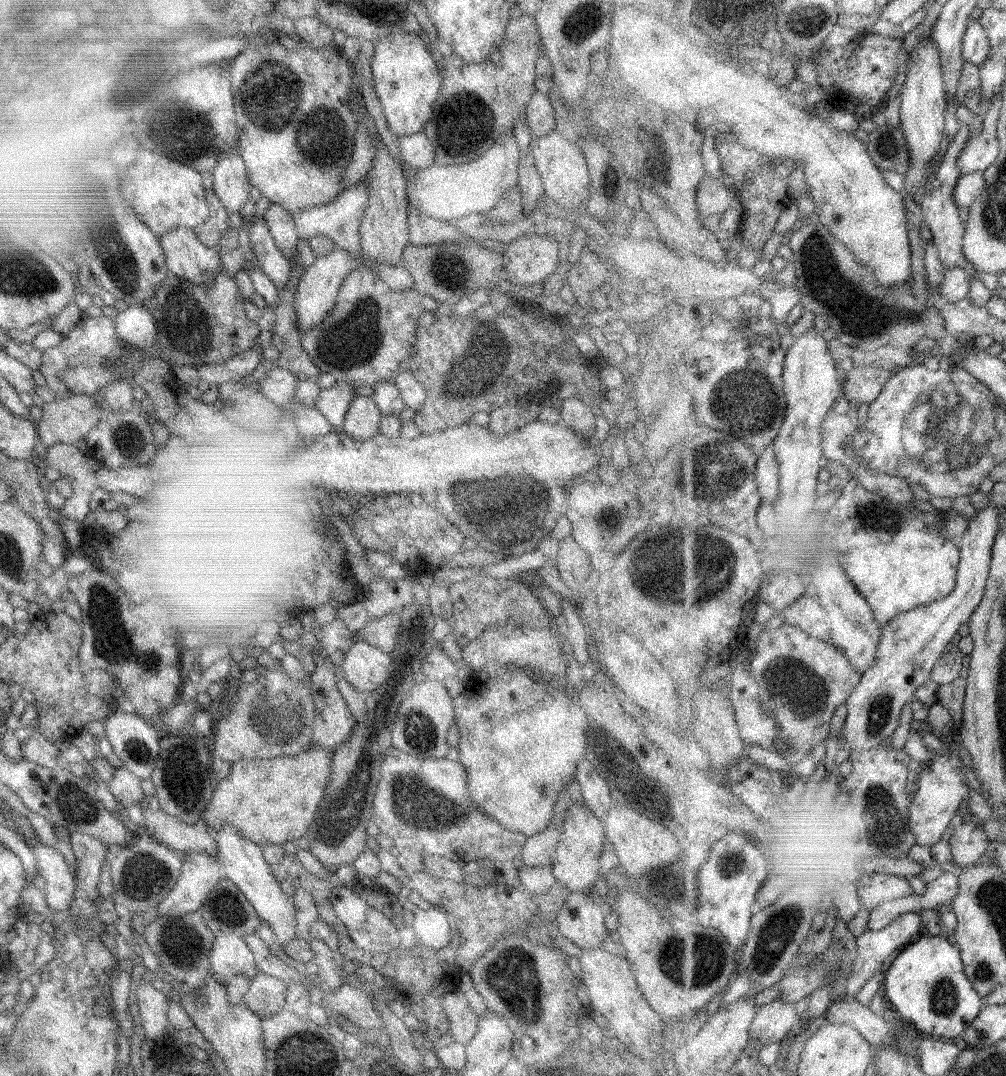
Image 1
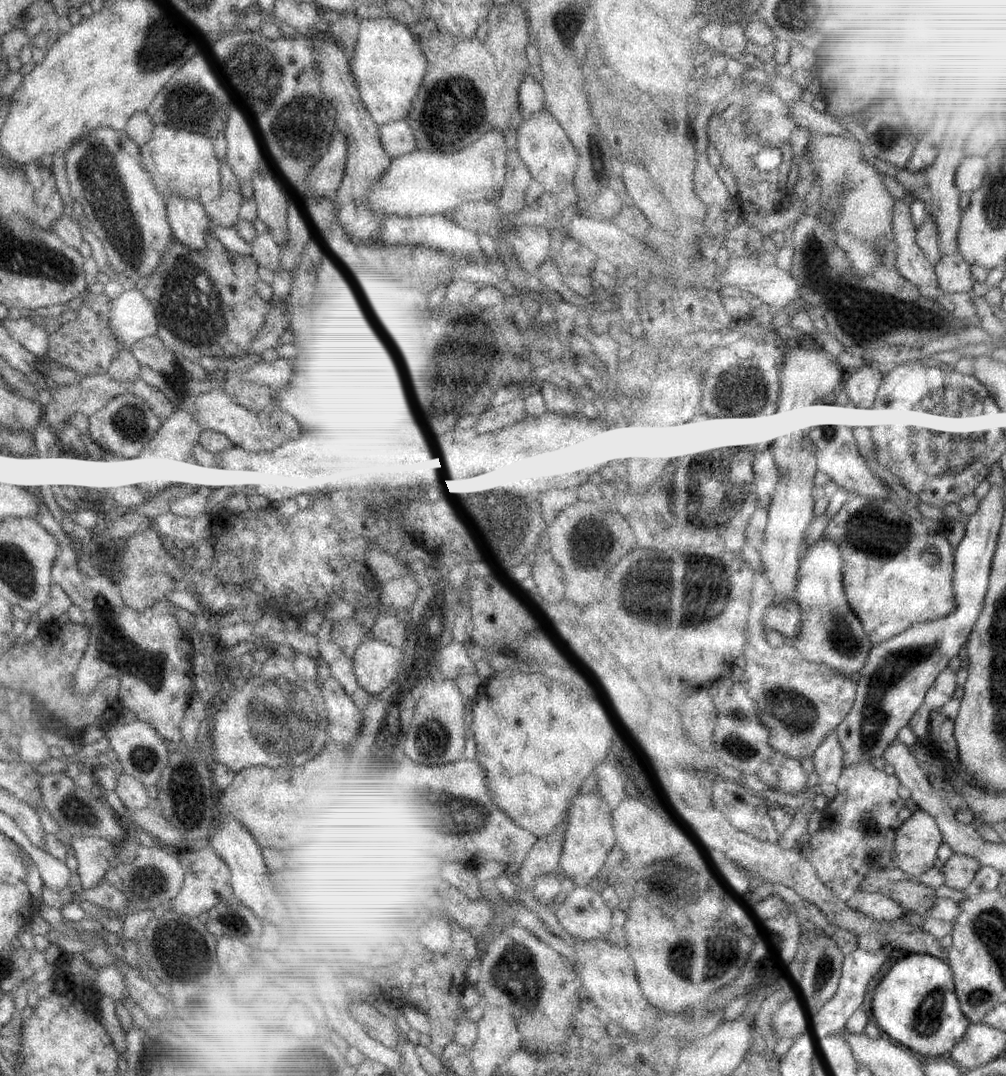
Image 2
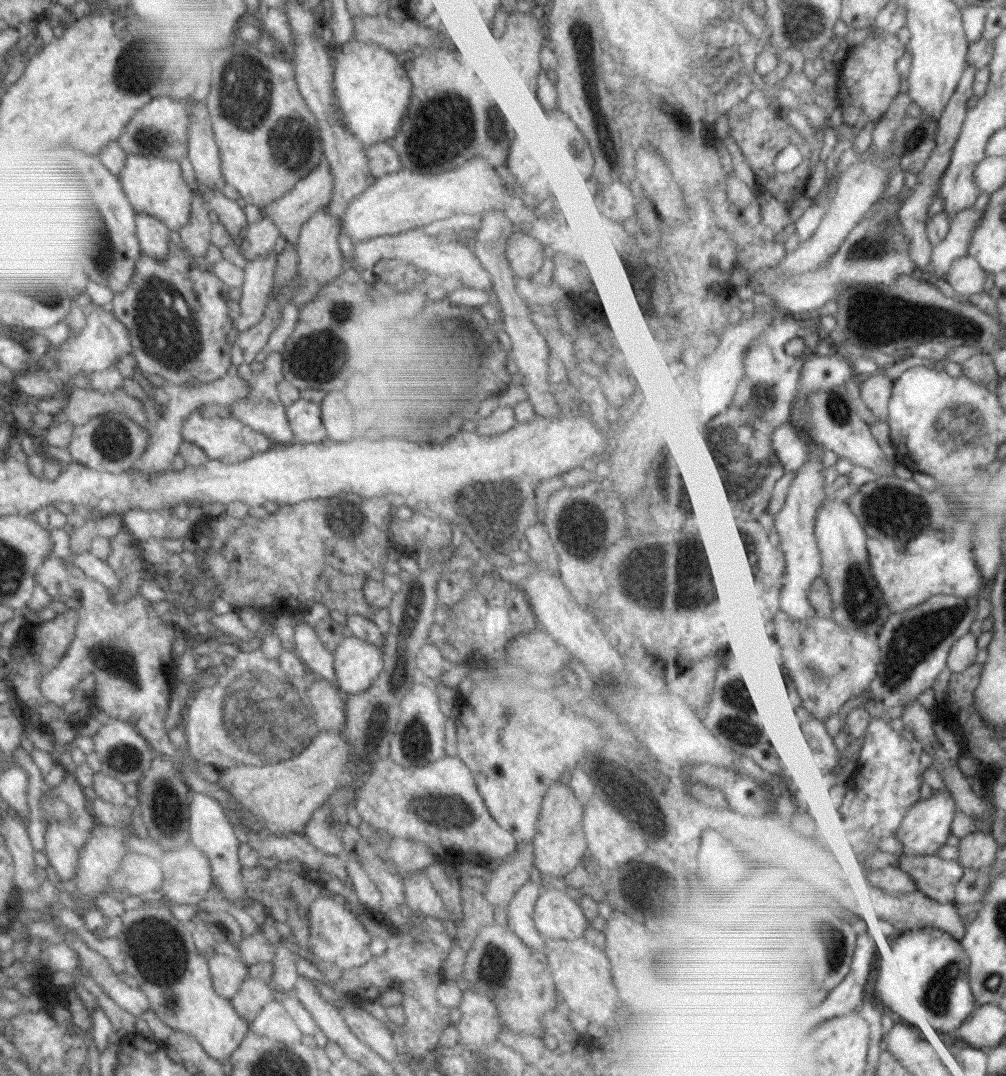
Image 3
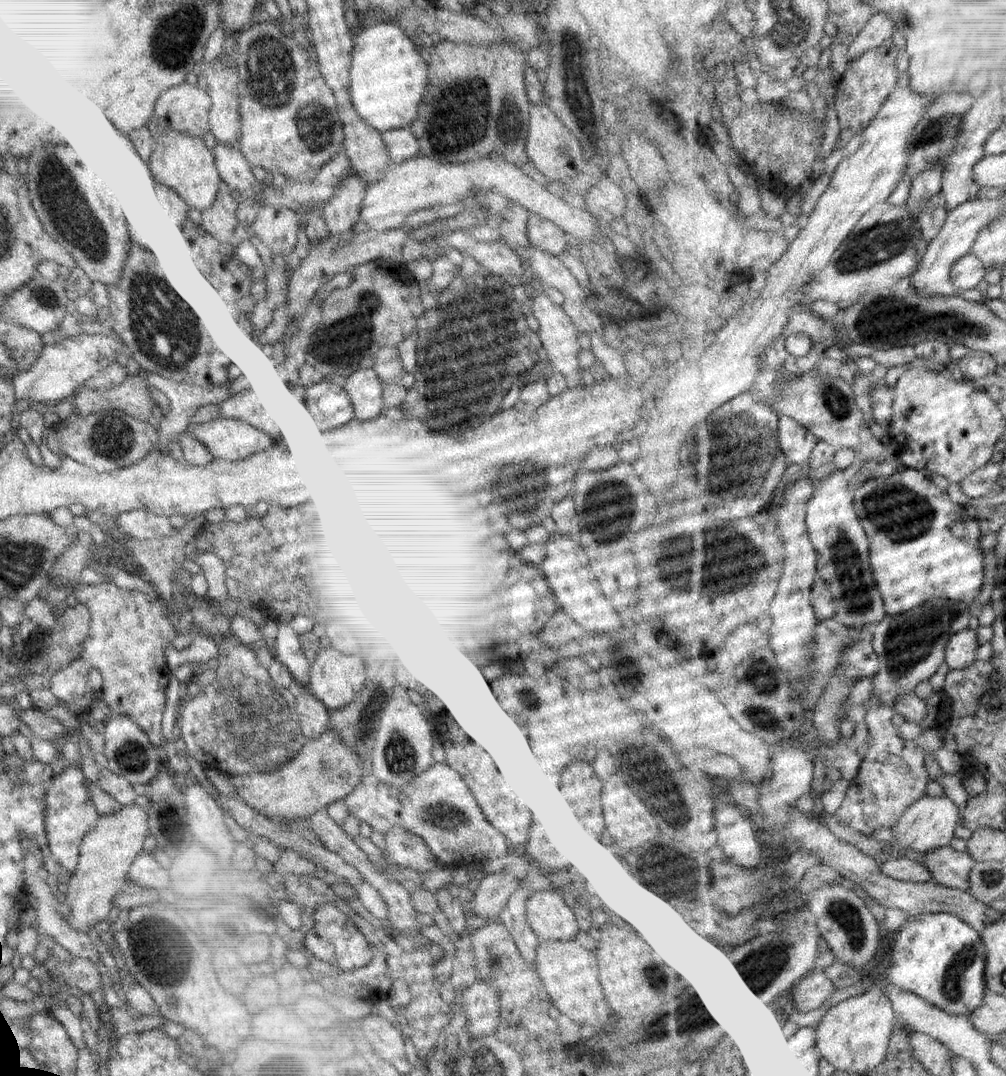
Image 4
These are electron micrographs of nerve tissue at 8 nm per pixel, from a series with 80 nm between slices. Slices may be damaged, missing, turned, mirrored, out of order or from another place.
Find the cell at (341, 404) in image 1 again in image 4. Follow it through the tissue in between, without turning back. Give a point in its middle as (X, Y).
(327, 407)

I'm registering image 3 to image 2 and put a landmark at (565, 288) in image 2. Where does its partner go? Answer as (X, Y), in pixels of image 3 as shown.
(558, 302)

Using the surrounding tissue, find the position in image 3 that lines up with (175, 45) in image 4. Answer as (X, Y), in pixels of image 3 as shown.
(145, 63)

